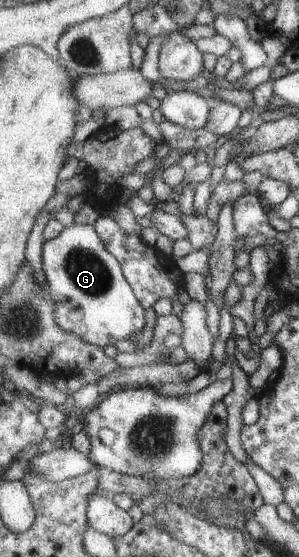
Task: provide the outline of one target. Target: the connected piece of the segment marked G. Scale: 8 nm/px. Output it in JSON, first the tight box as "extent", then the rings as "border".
{"extent":[41,224,146,347],"border":[[[74,224],[43,244],[41,255],[51,296],[55,298],[55,318],[61,328],[73,332],[83,340],[100,347],[117,344],[120,340],[131,339],[135,332],[143,330],[146,324],[145,309],[139,302],[131,283],[126,279],[122,264],[107,250],[93,225]]]}

